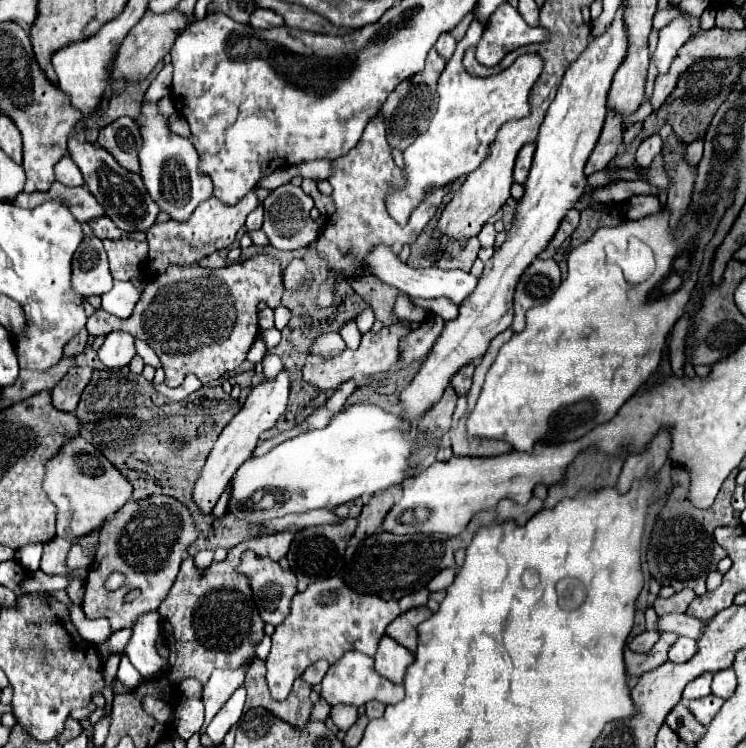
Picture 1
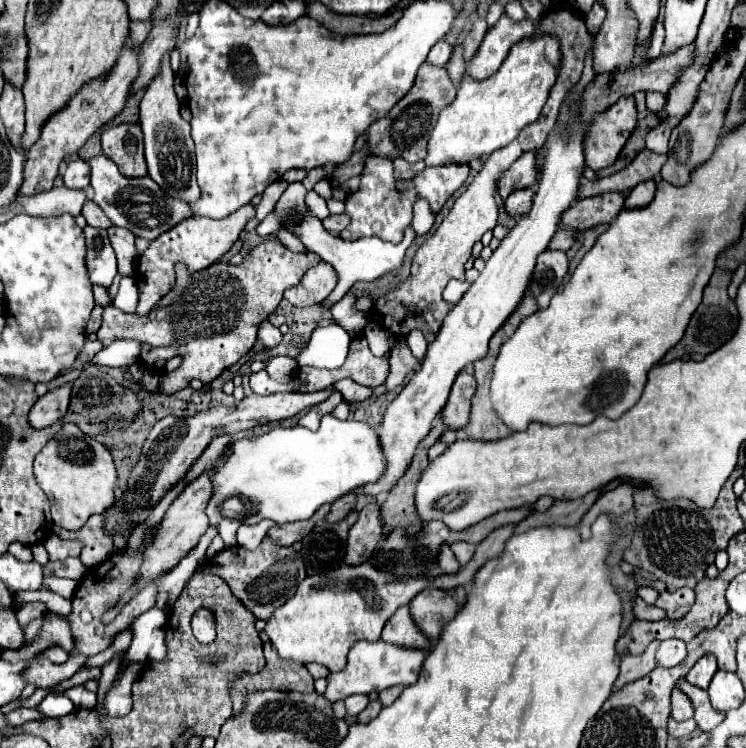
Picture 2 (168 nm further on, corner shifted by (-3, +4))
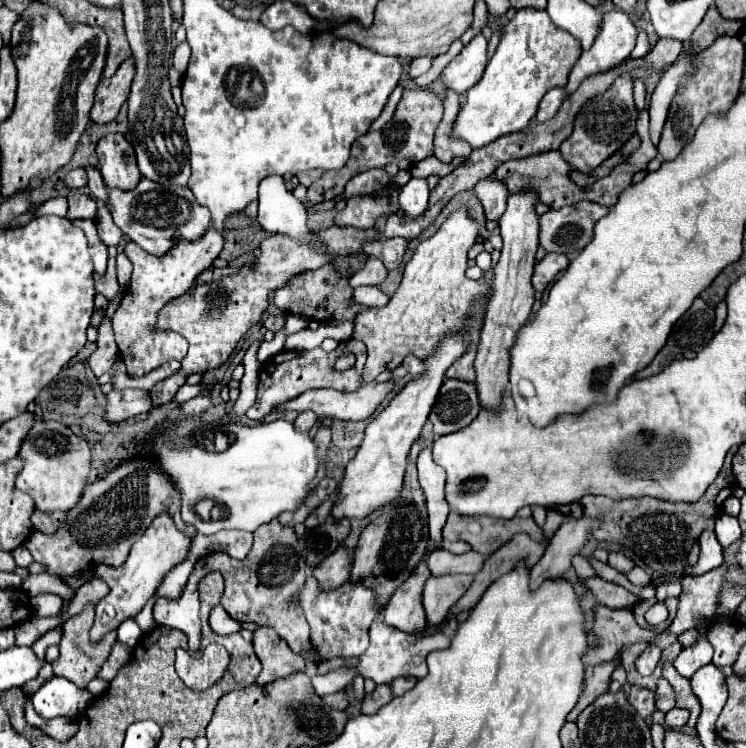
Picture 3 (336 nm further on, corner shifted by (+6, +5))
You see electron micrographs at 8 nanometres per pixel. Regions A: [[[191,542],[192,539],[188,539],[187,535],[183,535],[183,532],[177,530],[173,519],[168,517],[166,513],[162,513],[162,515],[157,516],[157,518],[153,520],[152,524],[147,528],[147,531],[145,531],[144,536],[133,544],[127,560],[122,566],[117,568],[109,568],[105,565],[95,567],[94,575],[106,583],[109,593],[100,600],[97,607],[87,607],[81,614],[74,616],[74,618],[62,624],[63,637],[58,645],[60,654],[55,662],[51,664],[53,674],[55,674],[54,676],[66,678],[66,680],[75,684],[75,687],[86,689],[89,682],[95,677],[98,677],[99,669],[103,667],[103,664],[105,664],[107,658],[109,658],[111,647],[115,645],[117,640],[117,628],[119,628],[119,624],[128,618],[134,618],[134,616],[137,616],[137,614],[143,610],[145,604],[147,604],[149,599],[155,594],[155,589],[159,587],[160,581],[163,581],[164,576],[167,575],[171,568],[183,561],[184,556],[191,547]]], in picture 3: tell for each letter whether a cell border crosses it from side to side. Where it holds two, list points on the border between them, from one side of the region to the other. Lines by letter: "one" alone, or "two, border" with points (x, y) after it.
A: two, border (94, 607), (93, 623), (88, 631), (89, 640), (98, 642), (109, 631), (116, 631)

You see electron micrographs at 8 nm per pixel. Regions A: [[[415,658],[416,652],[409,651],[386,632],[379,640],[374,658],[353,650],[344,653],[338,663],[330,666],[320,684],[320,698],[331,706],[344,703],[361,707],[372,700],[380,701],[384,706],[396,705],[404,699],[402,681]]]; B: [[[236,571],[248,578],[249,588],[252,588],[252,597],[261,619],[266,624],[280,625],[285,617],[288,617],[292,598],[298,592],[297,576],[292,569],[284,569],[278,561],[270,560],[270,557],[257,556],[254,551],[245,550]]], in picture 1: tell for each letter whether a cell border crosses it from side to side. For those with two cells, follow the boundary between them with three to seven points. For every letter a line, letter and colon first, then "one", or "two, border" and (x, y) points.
A: two, border (374, 658), (374, 668), (382, 676), (401, 684)
B: one

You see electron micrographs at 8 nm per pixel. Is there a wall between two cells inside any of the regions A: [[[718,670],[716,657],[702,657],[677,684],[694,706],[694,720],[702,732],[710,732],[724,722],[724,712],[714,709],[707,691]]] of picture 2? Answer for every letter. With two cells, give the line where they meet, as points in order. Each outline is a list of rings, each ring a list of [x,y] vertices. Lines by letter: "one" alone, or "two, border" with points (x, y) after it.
A: two, border (685, 678), (689, 683), (706, 690)

